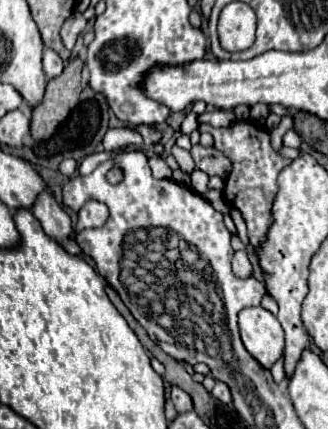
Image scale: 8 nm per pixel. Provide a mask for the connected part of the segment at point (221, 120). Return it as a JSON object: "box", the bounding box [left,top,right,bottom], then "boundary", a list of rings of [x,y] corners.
{"box":[197,109,236,128],"boundary":[[[215,109],[212,112],[204,112],[203,115],[197,117],[199,123],[208,121],[215,128],[229,127],[236,122],[236,117],[233,111]]]}

